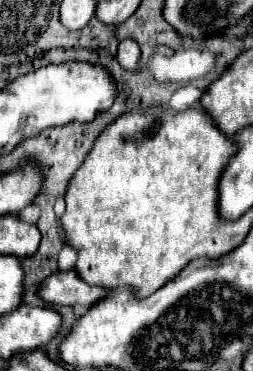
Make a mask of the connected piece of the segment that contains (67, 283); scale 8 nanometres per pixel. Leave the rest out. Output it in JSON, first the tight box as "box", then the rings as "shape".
{"box":[37,270,105,308],"shape":[[[57,270],[49,280],[43,280],[37,286],[37,296],[47,304],[59,306],[73,306],[81,304],[85,308],[93,306],[105,290],[99,286],[85,284],[75,270]]]}

